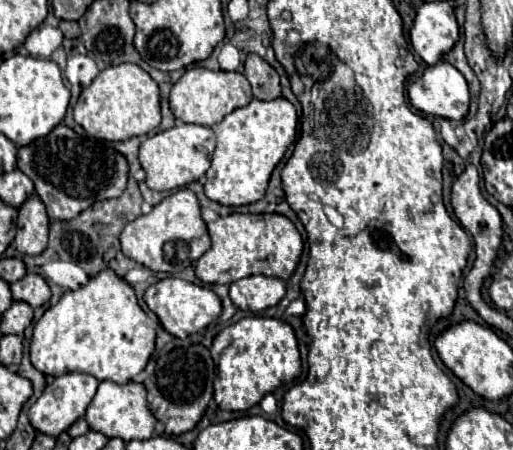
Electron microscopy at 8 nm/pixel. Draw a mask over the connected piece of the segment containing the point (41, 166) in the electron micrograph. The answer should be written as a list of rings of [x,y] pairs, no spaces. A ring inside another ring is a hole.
[[[59,124],[51,134],[17,150],[17,168],[23,170],[35,184],[35,192],[43,200],[51,220],[71,220],[93,202],[119,198],[127,188],[127,160],[109,144],[77,134],[65,124]]]

